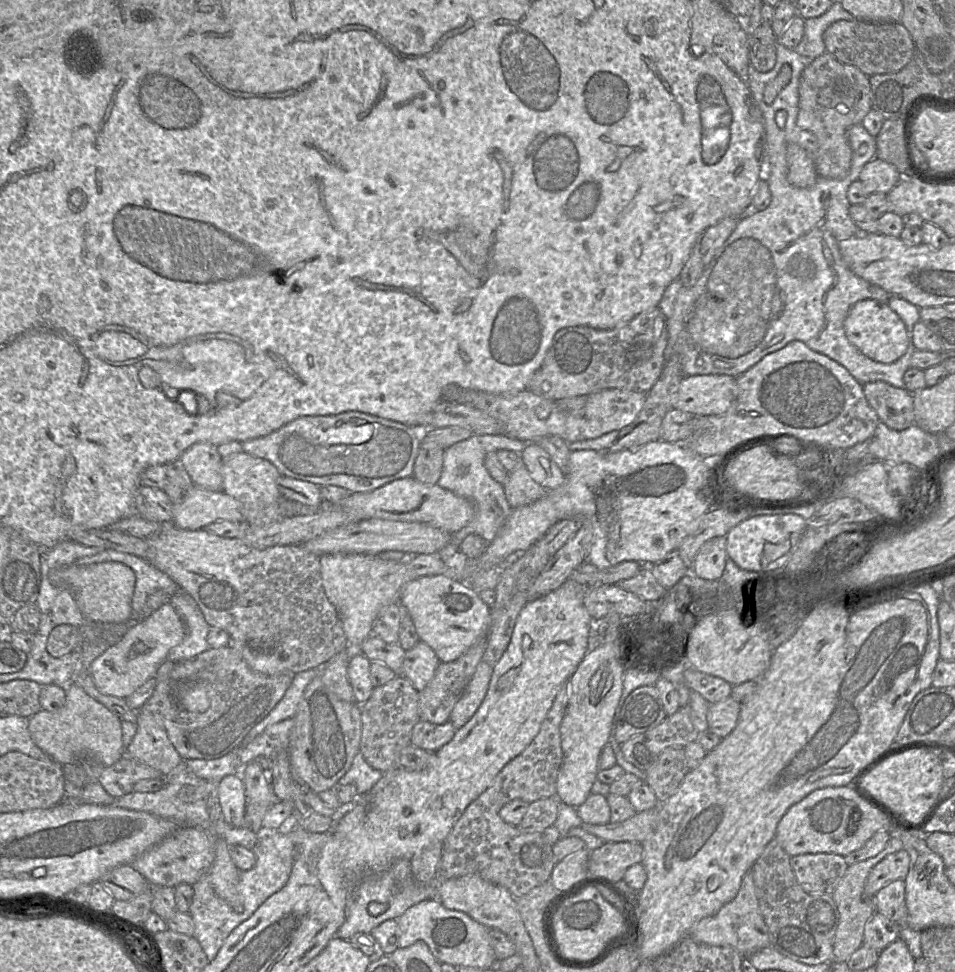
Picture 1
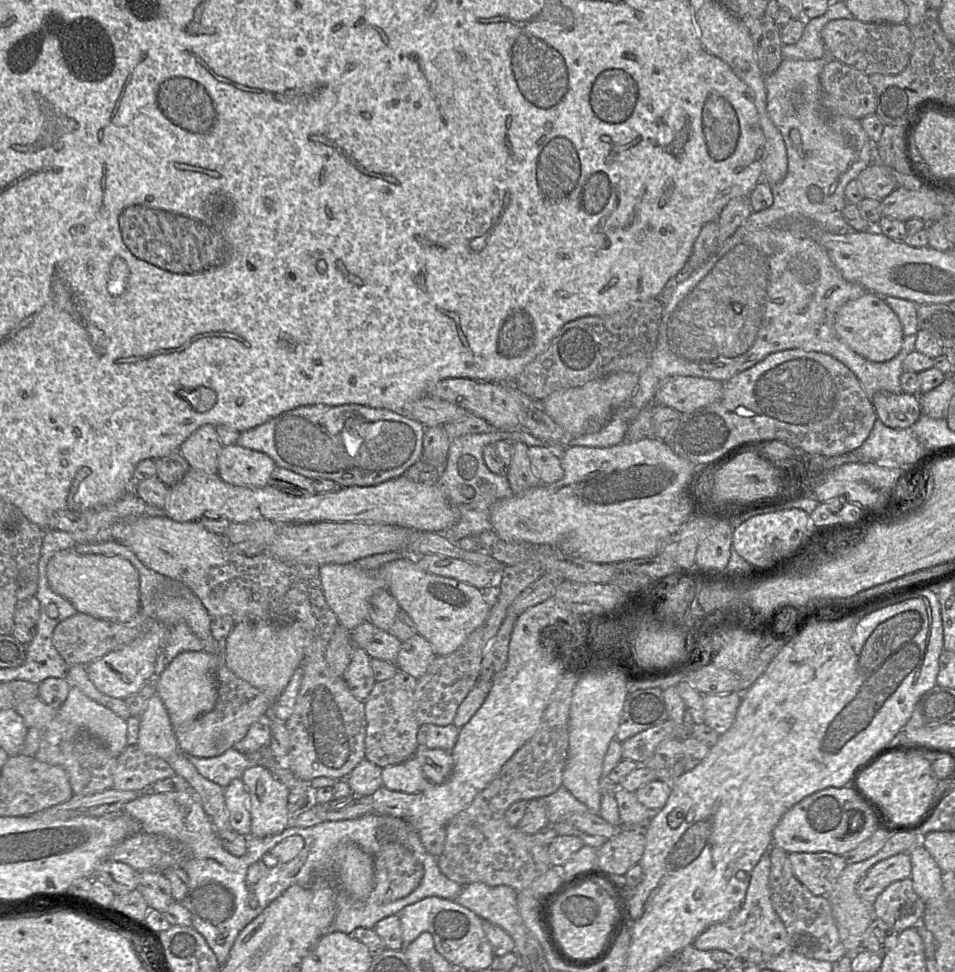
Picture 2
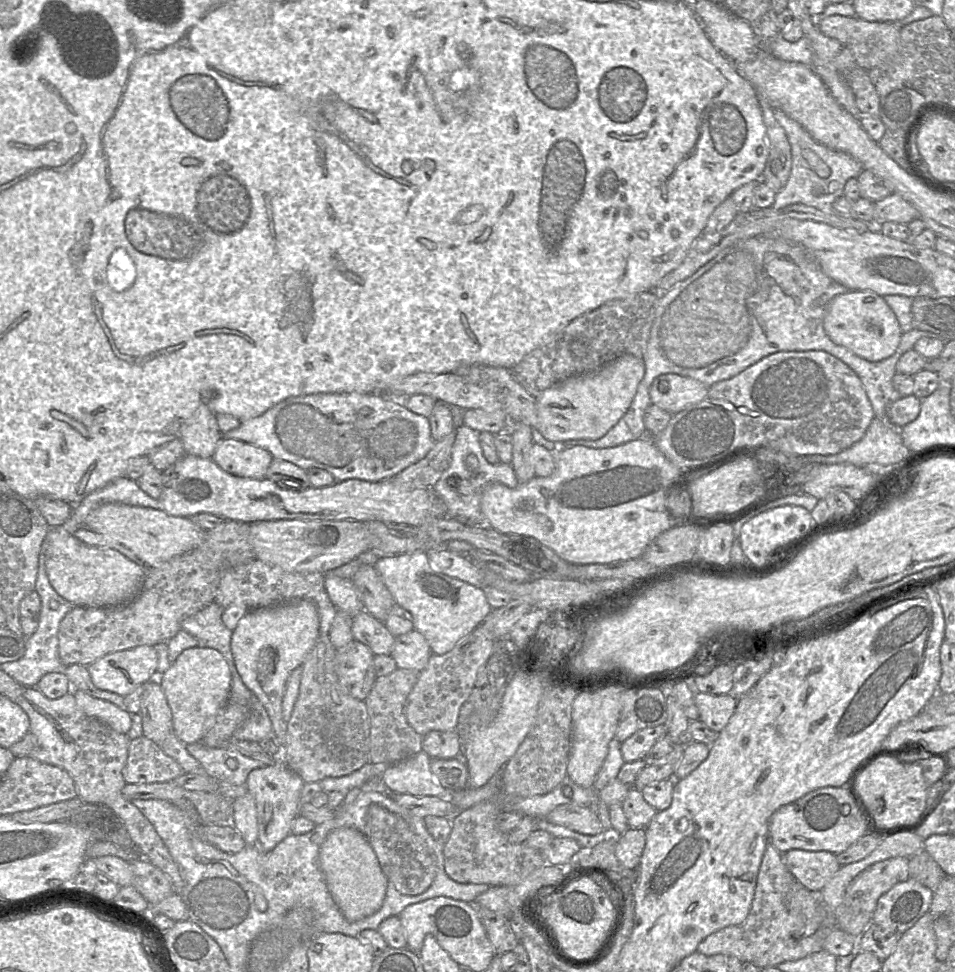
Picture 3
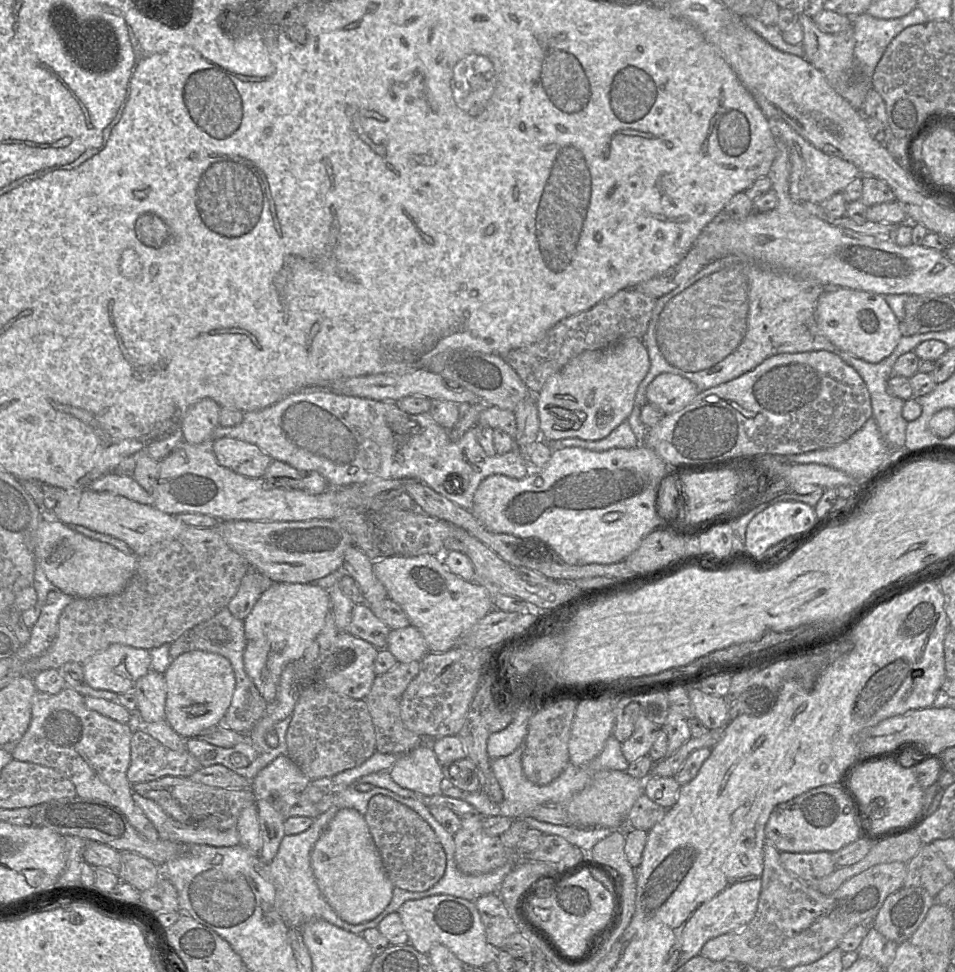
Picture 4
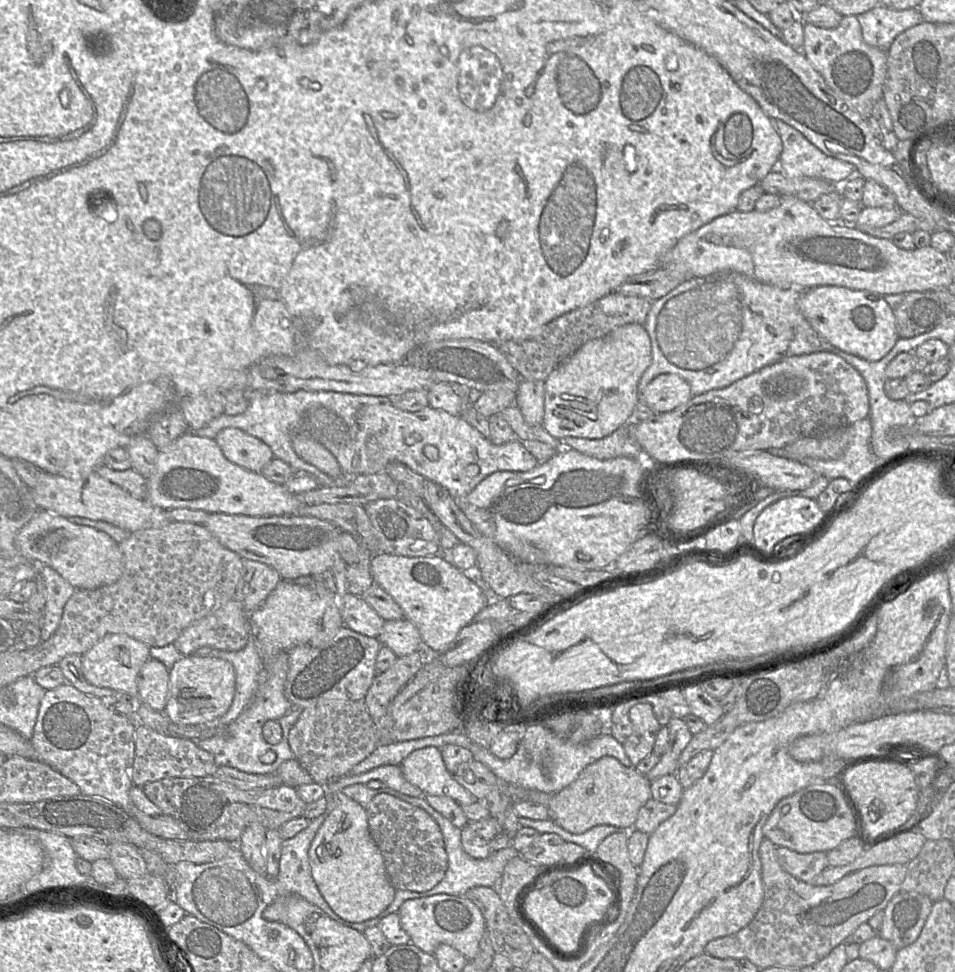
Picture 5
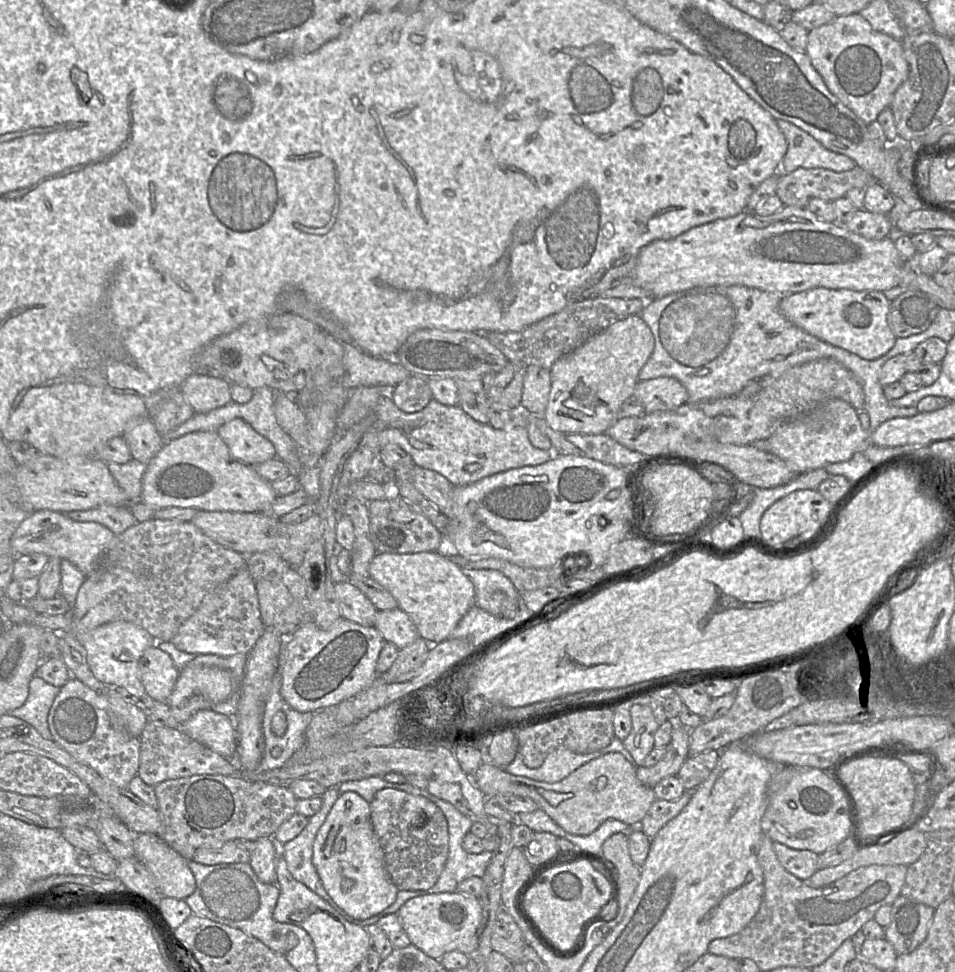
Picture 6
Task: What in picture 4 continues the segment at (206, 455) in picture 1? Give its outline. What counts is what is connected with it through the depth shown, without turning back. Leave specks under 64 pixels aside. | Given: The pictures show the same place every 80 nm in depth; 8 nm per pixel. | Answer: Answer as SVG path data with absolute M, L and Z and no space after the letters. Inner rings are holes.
M211 398L191 405L179 425L184 441L194 445L210 445L212 434L219 425L219 411L219 404Z

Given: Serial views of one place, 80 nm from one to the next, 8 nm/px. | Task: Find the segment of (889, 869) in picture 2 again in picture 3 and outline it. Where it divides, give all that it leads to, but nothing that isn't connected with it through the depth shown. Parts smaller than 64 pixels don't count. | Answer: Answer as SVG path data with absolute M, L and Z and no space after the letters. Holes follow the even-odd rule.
M895 857L868 867L848 885L845 904L853 911L873 914L878 899L884 893L910 878L908 860L909 858Z

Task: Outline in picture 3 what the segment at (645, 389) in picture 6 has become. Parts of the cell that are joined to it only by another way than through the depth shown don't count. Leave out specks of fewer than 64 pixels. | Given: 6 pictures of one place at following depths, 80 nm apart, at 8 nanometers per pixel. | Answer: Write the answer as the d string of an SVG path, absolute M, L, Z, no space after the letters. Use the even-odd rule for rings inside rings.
M667 373L653 380L649 394L652 404L675 414L702 401L709 387L696 379Z

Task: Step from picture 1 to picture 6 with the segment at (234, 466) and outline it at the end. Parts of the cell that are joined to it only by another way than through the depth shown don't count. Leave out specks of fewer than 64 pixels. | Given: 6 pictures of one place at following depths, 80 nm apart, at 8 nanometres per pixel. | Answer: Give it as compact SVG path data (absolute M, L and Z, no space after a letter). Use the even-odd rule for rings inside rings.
M235 418L224 423L216 431L227 444L232 457L245 464L257 466L258 464L276 457L273 443L254 430L250 424L241 418Z

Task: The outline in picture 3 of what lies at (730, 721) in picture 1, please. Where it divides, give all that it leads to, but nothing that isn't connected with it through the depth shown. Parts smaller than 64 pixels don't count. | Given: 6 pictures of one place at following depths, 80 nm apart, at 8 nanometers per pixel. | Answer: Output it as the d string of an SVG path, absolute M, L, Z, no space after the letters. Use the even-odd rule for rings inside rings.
M702 692L695 693L694 700L699 710L699 720L717 734L728 724L738 701L730 694L713 695Z

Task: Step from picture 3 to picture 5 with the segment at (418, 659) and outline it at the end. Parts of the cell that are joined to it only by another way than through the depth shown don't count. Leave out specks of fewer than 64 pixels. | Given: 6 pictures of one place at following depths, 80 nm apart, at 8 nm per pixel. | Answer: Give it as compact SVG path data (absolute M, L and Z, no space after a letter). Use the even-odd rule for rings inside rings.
M406 618L385 621L378 639L397 657L403 657L424 648L419 631Z

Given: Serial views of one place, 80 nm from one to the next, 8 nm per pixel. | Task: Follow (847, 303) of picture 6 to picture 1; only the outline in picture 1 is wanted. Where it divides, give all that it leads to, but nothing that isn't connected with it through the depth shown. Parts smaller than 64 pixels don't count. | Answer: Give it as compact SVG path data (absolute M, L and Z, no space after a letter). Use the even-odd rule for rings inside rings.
M865 299L855 303L849 310L844 330L849 342L869 359L890 364L902 357L910 344L908 332L901 318L888 306L887 302Z

